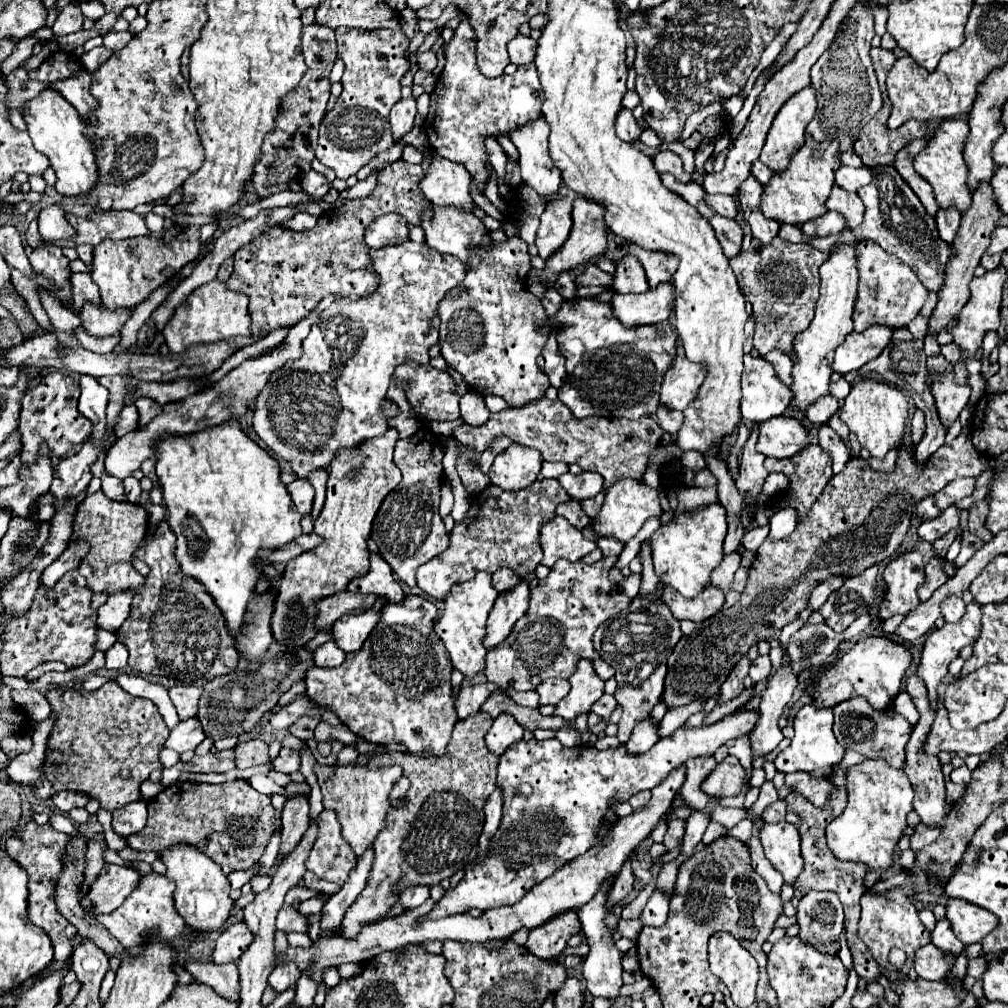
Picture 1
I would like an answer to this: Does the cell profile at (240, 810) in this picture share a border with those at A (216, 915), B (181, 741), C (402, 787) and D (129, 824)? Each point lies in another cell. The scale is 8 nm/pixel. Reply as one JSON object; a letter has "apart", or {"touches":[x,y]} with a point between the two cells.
{"A":{"touches":[199,850]},"B":"apart","C":"apart","D":{"touches":[143,827]}}

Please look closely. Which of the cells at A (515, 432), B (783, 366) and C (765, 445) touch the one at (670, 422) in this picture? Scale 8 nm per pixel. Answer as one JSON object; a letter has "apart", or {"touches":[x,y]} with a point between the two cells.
{"A":{"touches":[658,425]},"B":"apart","C":"apart"}

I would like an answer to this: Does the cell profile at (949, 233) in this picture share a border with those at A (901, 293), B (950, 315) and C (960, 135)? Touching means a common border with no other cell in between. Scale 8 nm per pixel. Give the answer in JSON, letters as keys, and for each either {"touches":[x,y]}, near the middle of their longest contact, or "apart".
{"A":"apart","B":{"touches":[958,228]},"C":{"touches":[949,207]}}

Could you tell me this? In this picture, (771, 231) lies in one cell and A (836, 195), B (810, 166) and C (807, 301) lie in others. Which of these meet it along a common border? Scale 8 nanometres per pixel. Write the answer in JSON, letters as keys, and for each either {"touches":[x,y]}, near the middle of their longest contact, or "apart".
{"A":"apart","B":{"touches":[767,217]},"C":{"touches":[764,242]}}

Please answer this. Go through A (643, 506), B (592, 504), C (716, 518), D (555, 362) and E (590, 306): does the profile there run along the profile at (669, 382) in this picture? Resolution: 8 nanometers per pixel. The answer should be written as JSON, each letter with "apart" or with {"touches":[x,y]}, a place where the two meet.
{"A":"apart","B":"apart","C":"apart","D":"apart","E":{"touches":[662,380]}}

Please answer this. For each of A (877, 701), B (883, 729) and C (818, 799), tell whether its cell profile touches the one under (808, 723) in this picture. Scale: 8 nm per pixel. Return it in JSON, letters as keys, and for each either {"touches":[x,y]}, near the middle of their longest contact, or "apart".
{"A":{"touches":[820,707]},"B":{"touches":[833,731]},"C":{"touches":[796,771]}}

